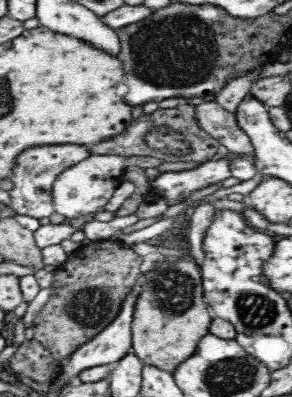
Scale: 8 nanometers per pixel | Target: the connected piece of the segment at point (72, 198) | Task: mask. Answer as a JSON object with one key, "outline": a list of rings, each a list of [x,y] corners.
{"outline":[[[93,154],[90,158],[78,162],[76,166],[64,170],[53,185],[53,212],[76,220],[76,218],[82,218],[82,216],[103,210],[104,206],[110,202],[114,190],[123,182],[125,168],[125,157],[115,154]]]}

